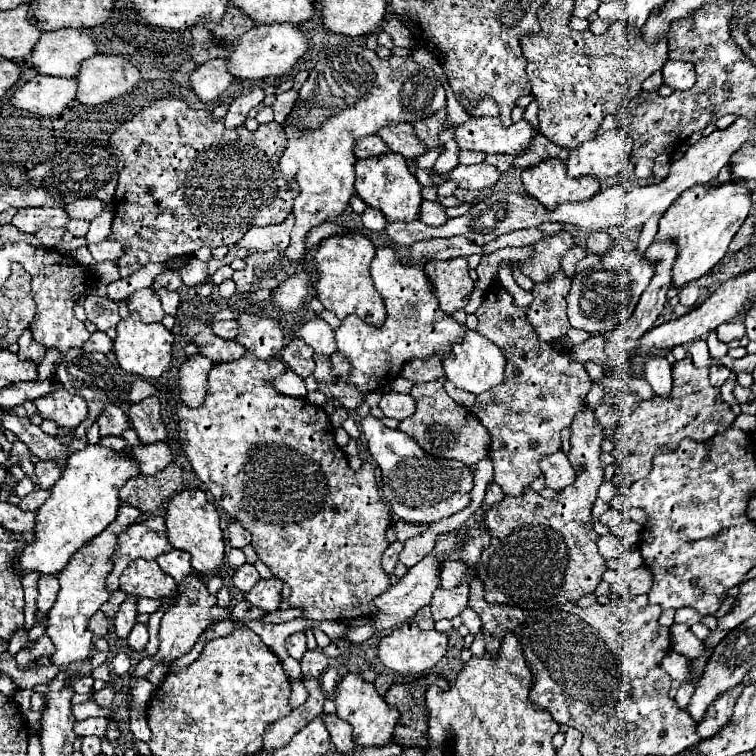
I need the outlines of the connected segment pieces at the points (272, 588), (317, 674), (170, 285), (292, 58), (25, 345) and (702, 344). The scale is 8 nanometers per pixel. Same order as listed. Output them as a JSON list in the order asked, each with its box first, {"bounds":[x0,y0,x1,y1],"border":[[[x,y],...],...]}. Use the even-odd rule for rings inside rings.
[{"bounds":[245,576,283,614],"border":[[[271,576],[269,580],[259,580],[257,586],[253,586],[245,594],[245,600],[249,600],[253,606],[269,614],[269,612],[275,612],[281,604],[281,588],[283,588],[283,582]]]},{"bounds":[301,650,329,678],"border":[[[307,650],[307,654],[303,654],[301,658],[303,678],[321,678],[327,666],[329,666],[329,660],[321,650]]]},{"bounds":[153,270,181,292],"border":[[[165,270],[159,274],[159,278],[155,278],[153,282],[153,290],[157,292],[159,288],[167,288],[167,290],[179,290],[181,288],[181,276],[177,274],[177,270]]]},{"bounds":[227,24,307,80],"border":[[[261,24],[253,26],[253,30],[245,32],[239,38],[233,52],[227,56],[227,70],[237,80],[261,80],[267,76],[283,76],[289,74],[293,64],[305,54],[307,38],[293,24]]]},{"bounds":[17,328,45,362],"border":[[[27,328],[23,334],[21,334],[21,338],[19,338],[19,352],[17,352],[17,356],[21,358],[21,360],[33,360],[33,362],[41,362],[41,350],[43,350],[43,356],[45,356],[45,348],[39,344],[39,342],[35,342],[33,340],[33,336],[31,336],[31,330]]]},{"bounds":[689,340,713,368],"border":[[[695,340],[691,346],[689,346],[689,354],[693,358],[693,364],[697,368],[705,368],[705,366],[711,366],[713,364],[713,358],[709,354],[709,348],[707,348],[707,342],[705,340]]]}]

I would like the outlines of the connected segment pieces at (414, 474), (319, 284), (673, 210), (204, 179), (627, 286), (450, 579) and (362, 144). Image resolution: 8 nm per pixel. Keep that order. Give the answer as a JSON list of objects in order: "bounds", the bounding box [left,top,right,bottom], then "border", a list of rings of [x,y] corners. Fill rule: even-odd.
[{"bounds":[361,416,473,524],"border":[[[365,416],[361,420],[361,430],[367,436],[373,460],[383,472],[383,496],[397,518],[409,524],[431,524],[449,518],[471,504],[473,472],[463,462],[445,458],[439,460],[427,454],[413,438],[399,430],[387,428],[373,416]]]},{"bounds":[315,232,385,326],"border":[[[363,232],[335,234],[319,244],[315,254],[315,266],[319,270],[319,278],[315,280],[317,298],[327,310],[335,312],[339,320],[343,320],[349,314],[355,314],[371,326],[381,326],[385,322],[385,304],[381,294],[375,290],[369,274],[373,256],[375,246]]]},{"bounds":[657,180,751,294],"border":[[[735,180],[723,184],[709,184],[709,186],[693,186],[673,202],[673,206],[665,212],[659,222],[657,238],[673,236],[679,256],[673,264],[673,290],[671,294],[681,288],[683,284],[705,276],[725,254],[727,246],[749,216],[751,208],[751,192],[747,186],[737,184]]]},{"bounds":[107,98,297,278],"border":[[[163,98],[141,108],[131,120],[123,122],[109,136],[109,144],[125,156],[113,200],[115,218],[107,236],[107,240],[123,242],[127,248],[117,262],[121,278],[131,276],[147,262],[169,262],[177,256],[189,258],[201,246],[233,246],[249,226],[281,224],[291,212],[293,198],[297,196],[297,184],[287,184],[279,170],[279,158],[285,152],[287,138],[283,126],[277,122],[261,124],[255,132],[249,132],[245,126],[229,130],[223,120],[211,116],[209,110],[193,110],[177,98]],[[241,188],[257,188],[259,194],[241,196]]]},{"bounds":[567,240,653,334],"border":[[[627,240],[621,246],[611,248],[605,252],[599,262],[581,274],[573,278],[571,290],[567,294],[567,316],[573,328],[587,330],[589,334],[601,334],[613,330],[617,324],[621,324],[627,316],[633,314],[639,296],[645,292],[645,286],[649,286],[649,280],[653,278],[653,266],[649,266],[649,260],[637,254],[637,244]]]},{"bounds":[439,560,467,589],"border":[[[445,560],[439,566],[439,588],[451,589],[459,584],[459,580],[465,574],[467,566],[461,560]]]},{"bounds":[355,136,389,158],"border":[[[365,136],[355,142],[355,156],[357,158],[371,158],[371,156],[377,156],[383,152],[389,152],[389,148],[379,136]]]}]

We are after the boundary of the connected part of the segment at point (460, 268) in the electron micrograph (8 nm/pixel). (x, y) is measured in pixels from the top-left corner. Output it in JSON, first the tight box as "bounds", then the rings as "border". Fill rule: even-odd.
{"bounds":[425,258,473,314],"border":[[[451,258],[437,260],[425,264],[425,274],[435,286],[435,294],[439,298],[441,310],[453,314],[459,308],[465,308],[469,296],[473,292],[473,280],[469,276],[467,258]]]}

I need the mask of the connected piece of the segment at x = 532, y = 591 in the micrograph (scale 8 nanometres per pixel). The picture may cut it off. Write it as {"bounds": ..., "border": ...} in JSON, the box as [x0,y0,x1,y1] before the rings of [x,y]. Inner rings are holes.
{"bounds":[477,406,607,610],"border":[[[585,406],[573,418],[571,450],[567,454],[577,470],[575,482],[551,500],[545,500],[527,486],[525,494],[505,496],[485,512],[491,544],[481,554],[477,576],[485,586],[487,602],[535,610],[577,602],[581,596],[595,592],[607,570],[605,558],[597,550],[599,534],[591,526],[591,504],[605,474],[605,464],[599,458],[603,438],[605,432],[597,426],[593,408]]]}

